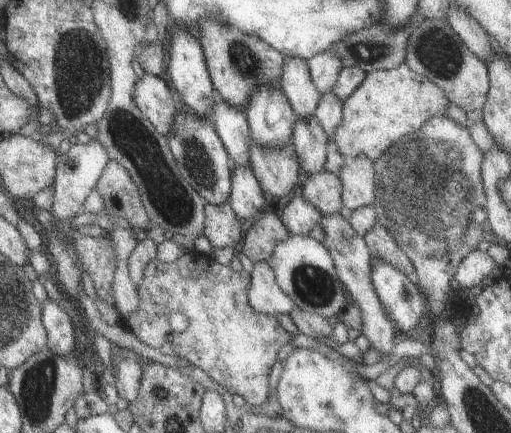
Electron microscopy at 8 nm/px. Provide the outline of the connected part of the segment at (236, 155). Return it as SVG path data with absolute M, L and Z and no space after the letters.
M221 100L213 106L211 119L232 167L247 166L252 139L246 110L227 105L226 101Z

